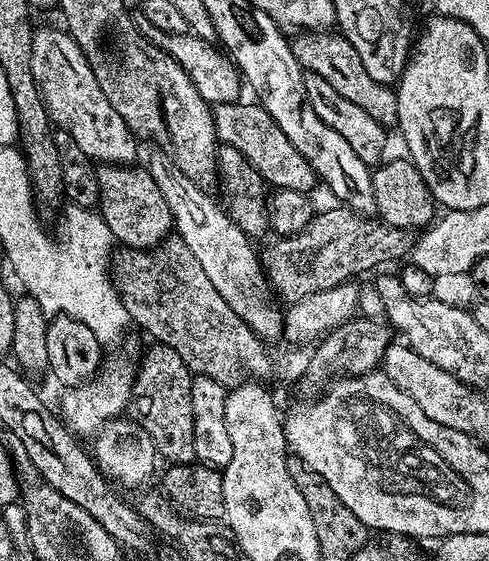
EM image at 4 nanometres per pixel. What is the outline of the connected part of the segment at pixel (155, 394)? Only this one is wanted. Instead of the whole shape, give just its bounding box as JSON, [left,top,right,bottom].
[130,344,196,464]

